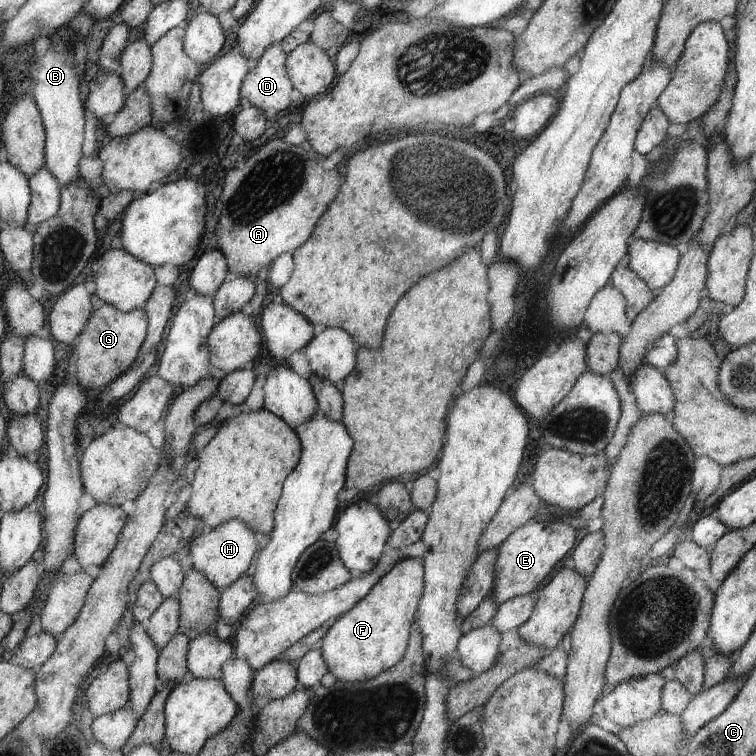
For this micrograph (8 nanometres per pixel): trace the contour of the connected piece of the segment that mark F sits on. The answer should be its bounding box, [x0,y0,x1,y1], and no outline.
[296,555,424,690]

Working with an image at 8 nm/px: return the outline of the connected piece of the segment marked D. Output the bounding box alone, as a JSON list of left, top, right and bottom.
[243,30,309,112]

